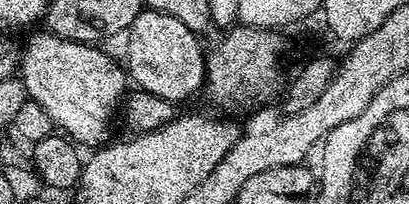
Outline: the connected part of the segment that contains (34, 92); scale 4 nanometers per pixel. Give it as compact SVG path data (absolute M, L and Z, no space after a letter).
M43 34L34 36L28 43L28 52L25 50L19 56L18 78L24 83L27 98L42 105L67 138L80 145L85 143L88 149L95 148L109 138L112 106L125 98L125 68L121 64L119 67L106 52L99 51L99 46Z

